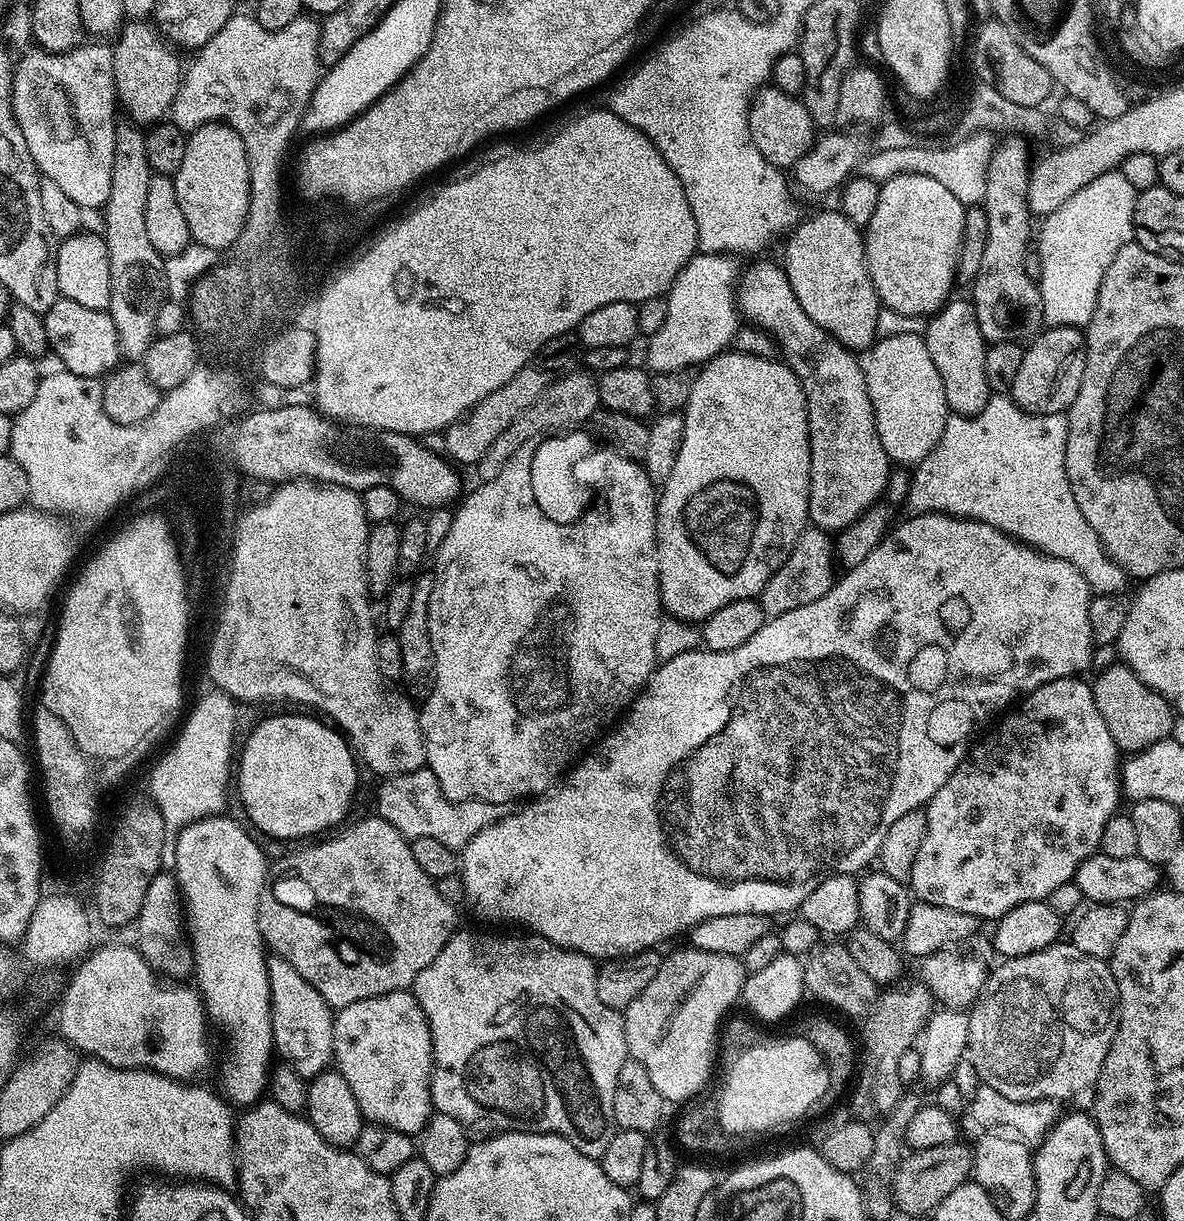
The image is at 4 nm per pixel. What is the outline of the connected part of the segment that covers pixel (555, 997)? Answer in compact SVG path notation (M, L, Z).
M457 931L446 942L446 946L442 946L442 950L438 950L438 958L434 958L434 962L430 962L430 966L426 966L426 970L422 970L422 974L418 974L418 978L411 986L411 993L415 996L417 1002L422 1006L422 1010L428 1019L430 1026L430 1034L432 1035L432 1106L436 1112L446 1114L450 1118L454 1118L454 1122L458 1122L464 1127L464 1131L469 1134L475 1134L480 1138L490 1136L498 1136L501 1132L553 1132L562 1138L566 1138L574 1146L578 1146L578 1150L582 1150L582 1154L598 1158L602 1154L602 1150L606 1150L606 1145L610 1143L610 1138L614 1138L617 1126L614 1122L614 1086L618 1082L618 1070L622 1070L622 1066L630 1058L628 1047L626 1046L626 1034L624 1033L624 1018L617 1009L606 1006L606 1002L602 1002L602 998L598 998L598 971L597 961L590 956L583 956L581 952L572 952L569 948L559 948L554 942L550 942L545 936L535 934L523 934L524 936L491 936L488 932L463 932Z

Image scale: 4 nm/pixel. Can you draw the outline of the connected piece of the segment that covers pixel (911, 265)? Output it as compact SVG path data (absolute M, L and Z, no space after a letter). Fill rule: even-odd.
M898 174L896 178L890 178L886 183L880 185L878 194L878 206L874 206L874 218L863 229L864 237L864 260L868 263L868 273L874 282L874 290L880 295L881 305L892 312L897 312L900 316L924 316L931 317L942 305L948 303L953 295L952 288L956 281L956 263L960 260L960 243L962 242L962 230L964 229L964 209L966 205L958 202L942 182L934 182L934 178L926 178L926 174Z

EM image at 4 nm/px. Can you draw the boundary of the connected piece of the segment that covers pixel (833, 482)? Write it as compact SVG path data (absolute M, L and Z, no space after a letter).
M760 260L743 269L736 289L736 303L741 317L749 325L769 332L776 340L778 352L786 361L792 373L800 379L802 390L808 403L808 445L810 446L810 498L808 499L808 519L822 531L835 534L848 528L870 506L874 506L885 495L890 475L890 461L882 448L875 425L874 406L867 393L867 378L861 361L855 360L853 353L839 344L833 336L802 310L802 302L794 294L788 276L779 263L771 264Z

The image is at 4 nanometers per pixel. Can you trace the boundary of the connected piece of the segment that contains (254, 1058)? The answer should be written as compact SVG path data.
M228 814L207 816L187 824L175 833L176 866L174 875L180 883L184 922L188 943L192 946L194 984L203 1000L209 1019L228 1032L228 1052L222 1068L223 1095L238 1108L251 1107L267 1089L271 1056L274 1056L272 995L268 981L268 956L260 927L258 902L266 883L264 852L256 845L257 837Z

